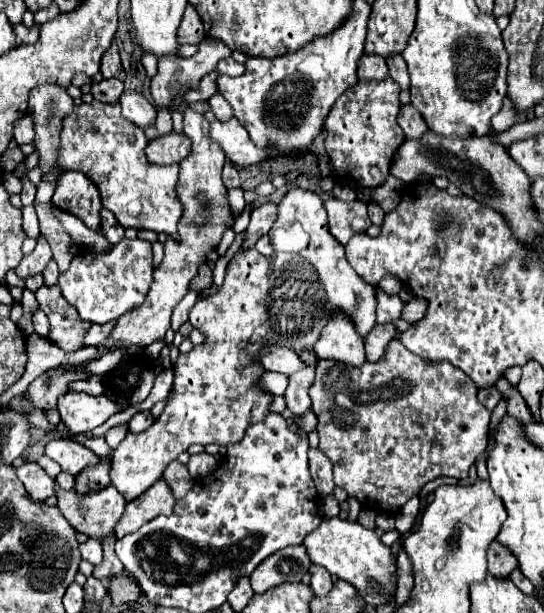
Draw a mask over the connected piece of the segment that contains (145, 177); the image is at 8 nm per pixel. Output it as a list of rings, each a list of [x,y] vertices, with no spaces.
[[[92,101],[76,105],[74,111],[64,117],[58,161],[54,171],[46,173],[38,183],[36,201],[50,203],[58,177],[66,171],[80,171],[98,187],[104,209],[112,211],[122,227],[166,233],[168,237],[180,241],[178,221],[184,215],[184,207],[176,193],[178,165],[152,165],[144,155],[146,145],[148,141],[144,131],[128,119],[124,123],[118,103],[110,105]]]

